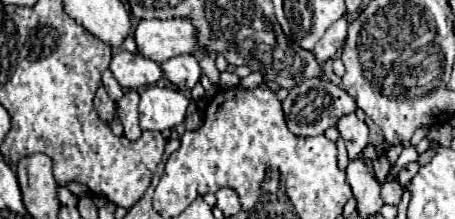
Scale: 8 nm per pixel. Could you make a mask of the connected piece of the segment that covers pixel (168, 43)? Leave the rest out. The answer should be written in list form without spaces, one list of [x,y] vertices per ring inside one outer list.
[[[151,19],[141,21],[133,33],[139,55],[163,63],[181,53],[195,53],[195,29],[185,19]]]

